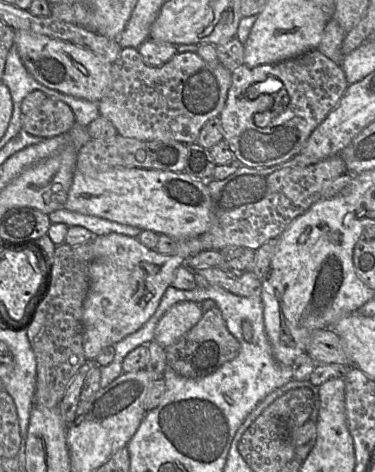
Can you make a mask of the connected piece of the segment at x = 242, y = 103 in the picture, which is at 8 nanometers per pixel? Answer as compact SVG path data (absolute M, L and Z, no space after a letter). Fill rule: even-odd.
M319 50L307 51L295 58L277 63L255 67L240 66L232 72L226 103L218 116L224 140L233 152L234 159L242 166L269 168L297 156L312 132L340 102L348 85L341 64L332 61ZM267 78L282 81L289 95L289 103L267 127L258 127L254 123L254 114L270 110L274 104L274 97L262 94L257 99L249 100L245 92L250 85Z

